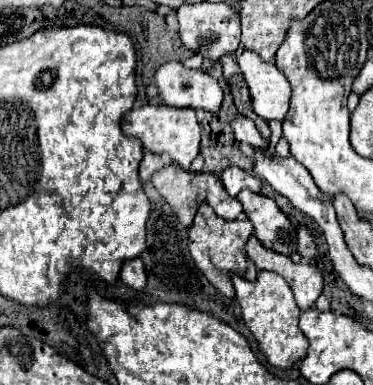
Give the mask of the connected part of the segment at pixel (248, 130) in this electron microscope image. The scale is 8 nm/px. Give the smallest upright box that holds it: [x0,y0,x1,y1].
[231,114,269,148]

